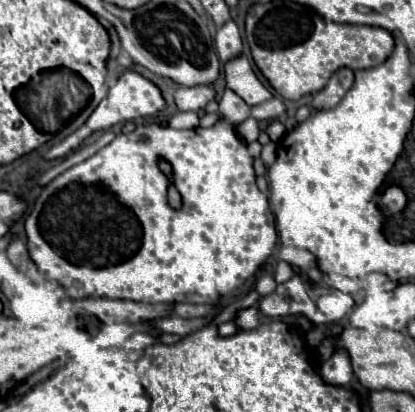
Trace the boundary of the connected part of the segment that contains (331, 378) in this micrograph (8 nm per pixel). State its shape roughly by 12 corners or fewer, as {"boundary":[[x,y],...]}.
{"boundary":[[341,347],[321,365],[329,385],[347,385],[353,377],[351,359]]}

